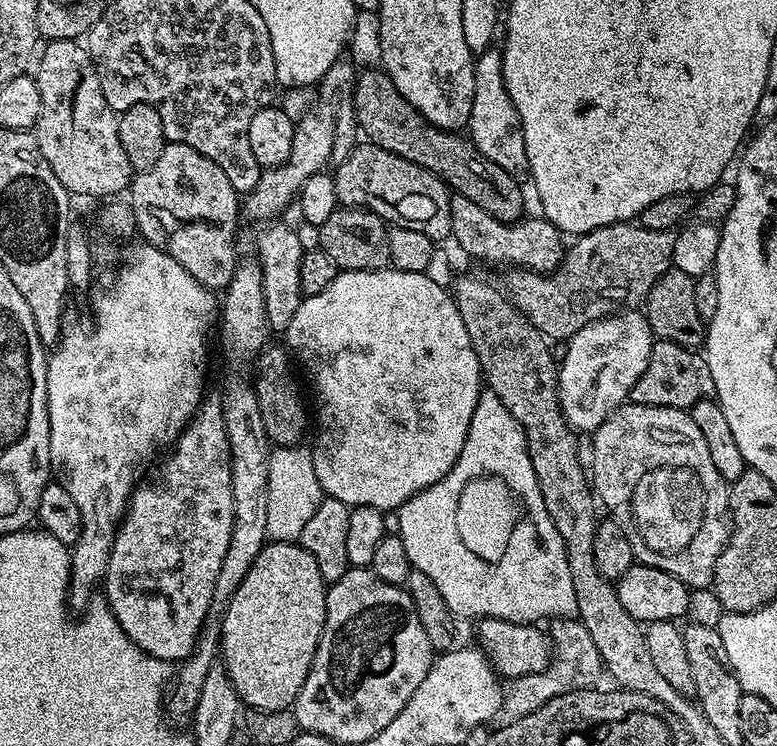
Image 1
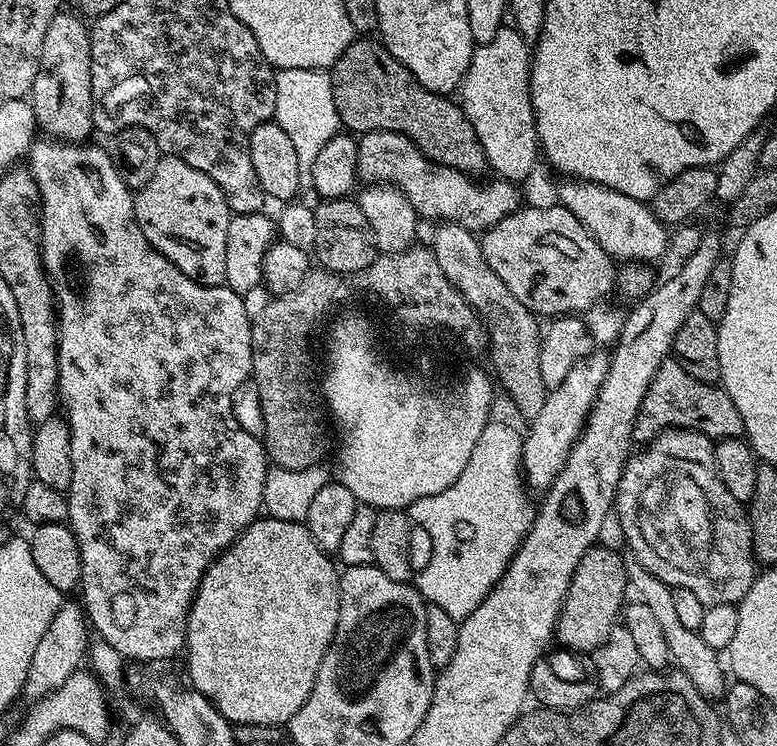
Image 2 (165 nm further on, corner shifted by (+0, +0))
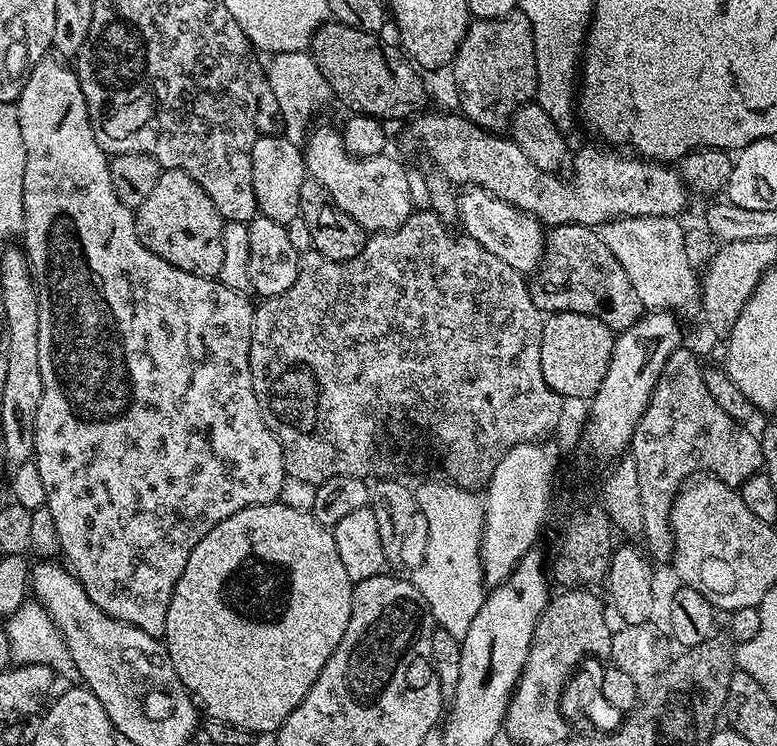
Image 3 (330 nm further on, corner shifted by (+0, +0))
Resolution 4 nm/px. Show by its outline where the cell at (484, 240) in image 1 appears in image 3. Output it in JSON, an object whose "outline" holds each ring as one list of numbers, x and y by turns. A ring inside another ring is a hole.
{"outline":[[558,224,547,229,544,238,544,259,530,280,534,302,545,314,577,312,592,315,613,330,623,330,642,315,638,294,626,278,626,270,606,250,599,231,587,224]]}

